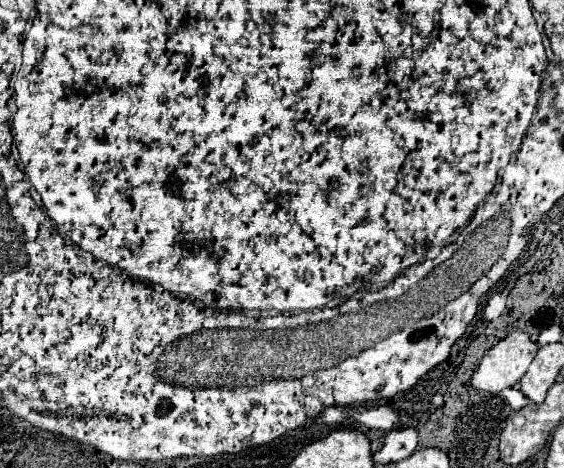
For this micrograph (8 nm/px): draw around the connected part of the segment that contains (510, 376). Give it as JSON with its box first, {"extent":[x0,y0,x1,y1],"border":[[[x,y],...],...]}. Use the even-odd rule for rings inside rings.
{"extent":[470,331,538,393],"border":[[[524,331],[510,333],[476,365],[470,377],[470,387],[486,393],[498,393],[506,387],[514,387],[526,373],[536,351],[538,345],[530,341]]]}

